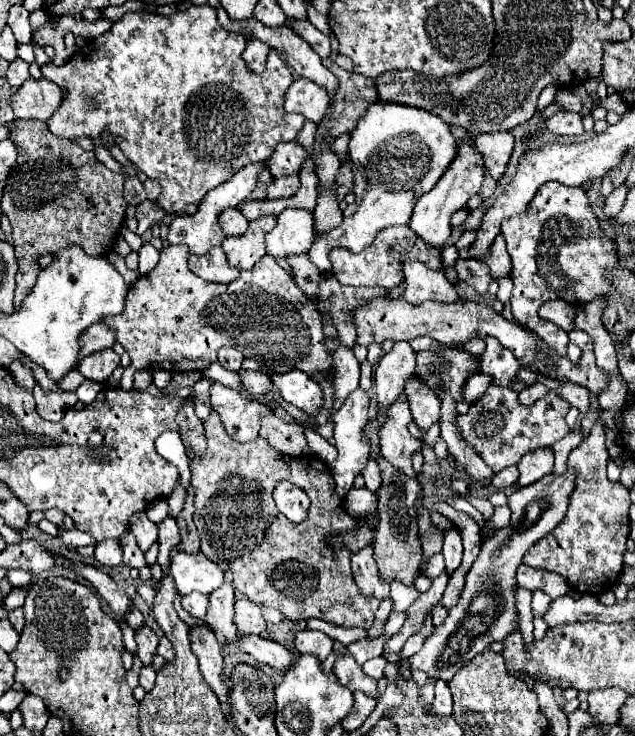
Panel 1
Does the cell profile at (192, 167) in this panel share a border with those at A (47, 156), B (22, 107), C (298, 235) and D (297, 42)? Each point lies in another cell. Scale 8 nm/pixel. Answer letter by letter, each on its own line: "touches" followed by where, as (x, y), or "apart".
A: touches (58, 136)
B: touches (60, 92)
C: apart
D: touches (223, 26)

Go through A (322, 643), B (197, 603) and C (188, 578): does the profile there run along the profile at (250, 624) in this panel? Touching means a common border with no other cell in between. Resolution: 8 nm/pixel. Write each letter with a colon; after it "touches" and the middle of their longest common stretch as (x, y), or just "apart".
A: apart
B: apart
C: apart

